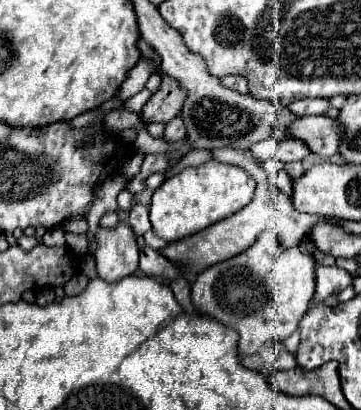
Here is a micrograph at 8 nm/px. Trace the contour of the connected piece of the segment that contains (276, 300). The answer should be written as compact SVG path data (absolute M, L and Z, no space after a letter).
M264 233L244 253L236 255L234 259L216 263L216 265L204 269L202 273L198 273L196 281L192 283L190 297L192 297L194 307L202 315L208 315L238 331L238 335L240 335L238 353L240 355L254 355L262 349L264 343L282 341L298 329L298 323L304 317L304 313L310 307L312 297L314 297L314 269L316 269L316 263L312 257L304 255L298 247L284 249L278 245L278 241L272 233Z

